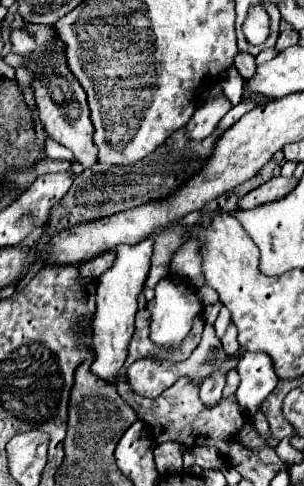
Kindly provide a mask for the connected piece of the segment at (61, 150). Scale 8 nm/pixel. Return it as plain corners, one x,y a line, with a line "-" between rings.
46,133
46,156
52,160
74,161
74,155
66,147
54,142

